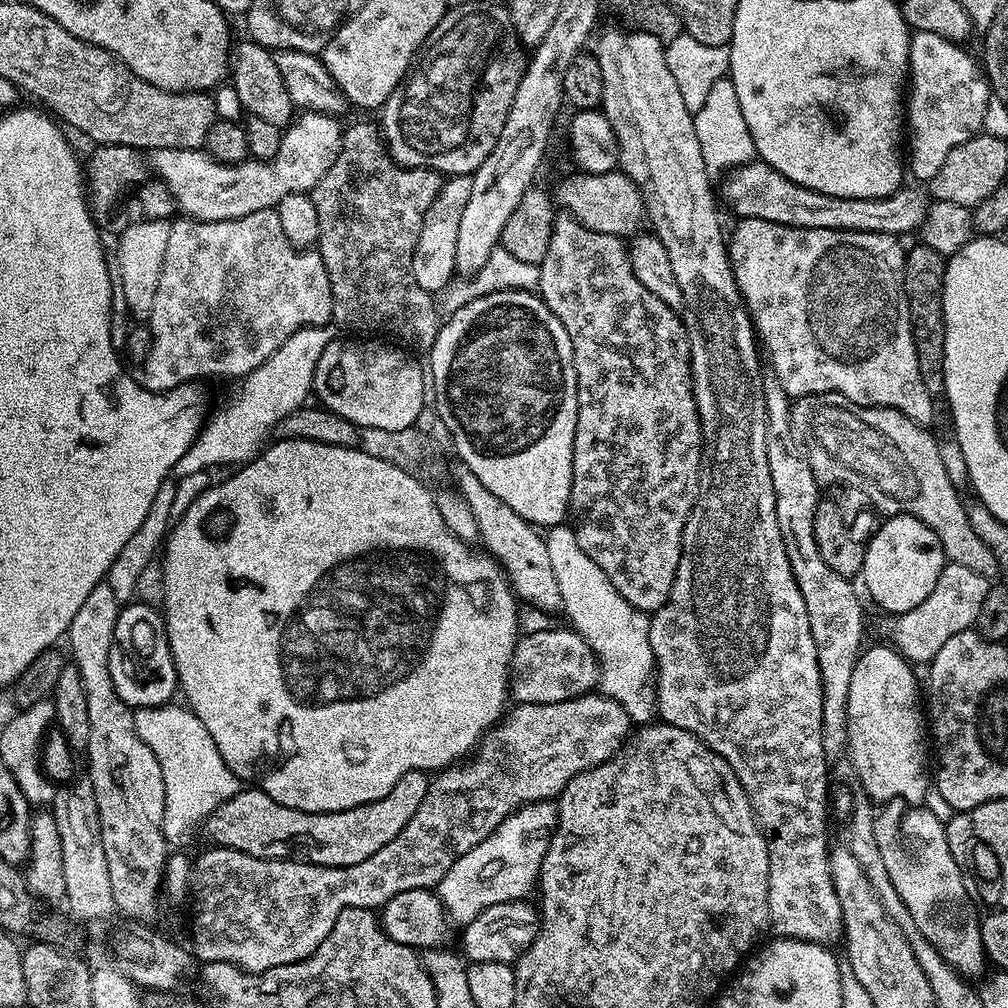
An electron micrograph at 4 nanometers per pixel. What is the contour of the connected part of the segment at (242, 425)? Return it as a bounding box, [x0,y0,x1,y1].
[174,324,337,477]

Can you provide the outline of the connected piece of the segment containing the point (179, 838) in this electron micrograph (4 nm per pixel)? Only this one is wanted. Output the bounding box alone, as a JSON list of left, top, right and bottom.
[132,702,241,845]

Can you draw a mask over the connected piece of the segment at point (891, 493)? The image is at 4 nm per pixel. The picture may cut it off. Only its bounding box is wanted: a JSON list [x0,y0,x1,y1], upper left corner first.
[792,392,1000,578]

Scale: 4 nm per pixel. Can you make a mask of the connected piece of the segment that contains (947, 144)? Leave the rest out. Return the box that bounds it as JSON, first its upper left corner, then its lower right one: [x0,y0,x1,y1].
[906,32,990,182]

